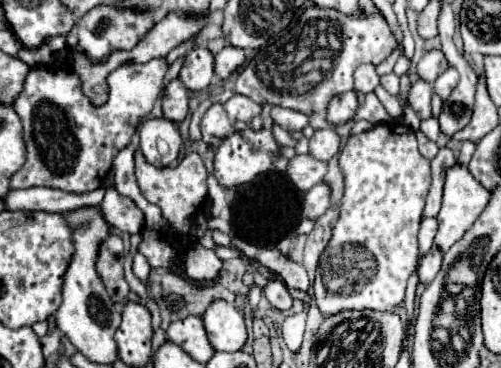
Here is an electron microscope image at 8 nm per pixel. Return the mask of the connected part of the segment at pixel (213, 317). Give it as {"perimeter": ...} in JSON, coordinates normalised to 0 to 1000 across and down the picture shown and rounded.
{"perimeter":[[[431,813],[415,829],[415,840],[403,856],[407,889],[411,889],[411,910],[419,938],[427,943],[427,954],[479,954],[491,932],[491,883],[487,883],[487,861],[483,851],[443,818]]]}

